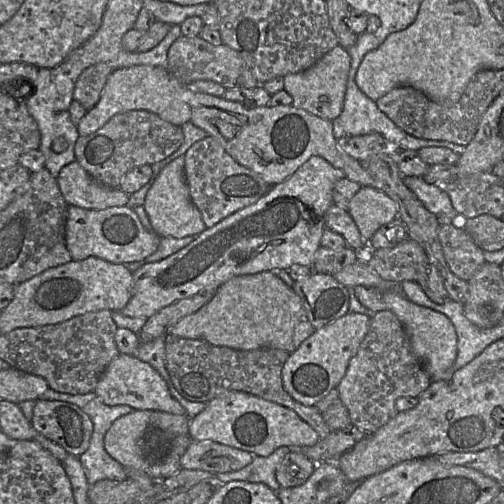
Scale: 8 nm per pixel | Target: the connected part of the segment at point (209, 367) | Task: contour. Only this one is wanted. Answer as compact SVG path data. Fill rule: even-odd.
M167 333L165 334L165 352L166 368L171 381L178 393L188 401L208 403L229 392L245 392L293 410L317 432L320 440L326 438L332 431L324 421L322 412L315 406L305 406L297 402L284 390L282 368L290 355L287 351L274 348L250 351L234 350L228 347L214 346L202 340L181 338Z

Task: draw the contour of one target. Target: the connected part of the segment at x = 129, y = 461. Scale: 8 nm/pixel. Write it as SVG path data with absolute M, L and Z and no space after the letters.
M134 410L115 420L104 436L105 451L127 471L136 470L150 479L165 479L181 469L179 455L175 455L173 448L160 461L152 461L147 445L147 432L150 427L150 418L154 410Z

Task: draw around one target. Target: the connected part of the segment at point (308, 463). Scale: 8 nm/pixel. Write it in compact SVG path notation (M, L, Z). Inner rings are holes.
M291 451L276 470L276 479L283 488L291 488L305 483L313 474L316 463L300 451Z

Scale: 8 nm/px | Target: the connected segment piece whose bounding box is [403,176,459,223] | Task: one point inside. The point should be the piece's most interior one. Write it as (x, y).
(435, 199)

